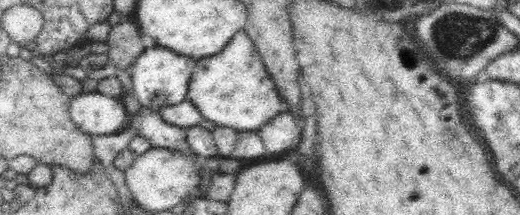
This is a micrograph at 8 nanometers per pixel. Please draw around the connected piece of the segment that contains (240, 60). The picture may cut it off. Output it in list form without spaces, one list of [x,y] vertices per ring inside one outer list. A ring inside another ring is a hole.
[[[244,29],[221,52],[196,59],[196,67],[188,84],[188,98],[203,120],[217,126],[231,127],[237,132],[258,131],[276,114],[281,113],[281,99],[271,75],[265,70],[257,49]]]

